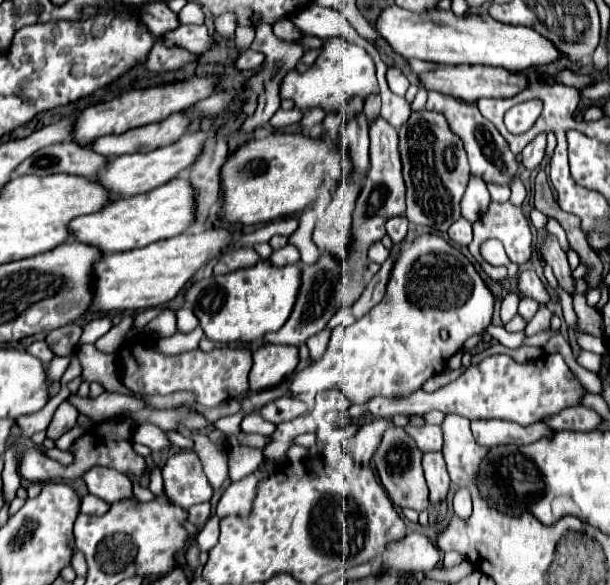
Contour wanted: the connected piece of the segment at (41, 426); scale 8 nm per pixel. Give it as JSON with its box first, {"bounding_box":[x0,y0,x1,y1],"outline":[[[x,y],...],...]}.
{"bounding_box":[16,386,70,439],"outline":[[[62,386],[60,391],[49,400],[43,410],[32,415],[19,417],[16,422],[22,429],[21,439],[30,439],[35,433],[46,431],[58,405],[65,401],[70,394],[69,389],[66,386]]]}

